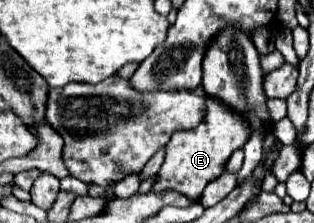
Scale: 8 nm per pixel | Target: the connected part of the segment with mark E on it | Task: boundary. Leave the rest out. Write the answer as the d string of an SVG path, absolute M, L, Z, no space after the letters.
M210 97L206 99L206 107L208 107L208 113L202 125L190 131L174 133L174 137L170 137L170 141L166 143L164 163L152 185L154 193L176 191L188 197L190 201L198 201L204 187L224 173L222 165L226 165L228 157L236 149L242 149L244 143L248 141L250 129L246 129L246 125L242 125L238 117L232 117L230 109L222 109L222 105L218 105L218 101L210 101Z

